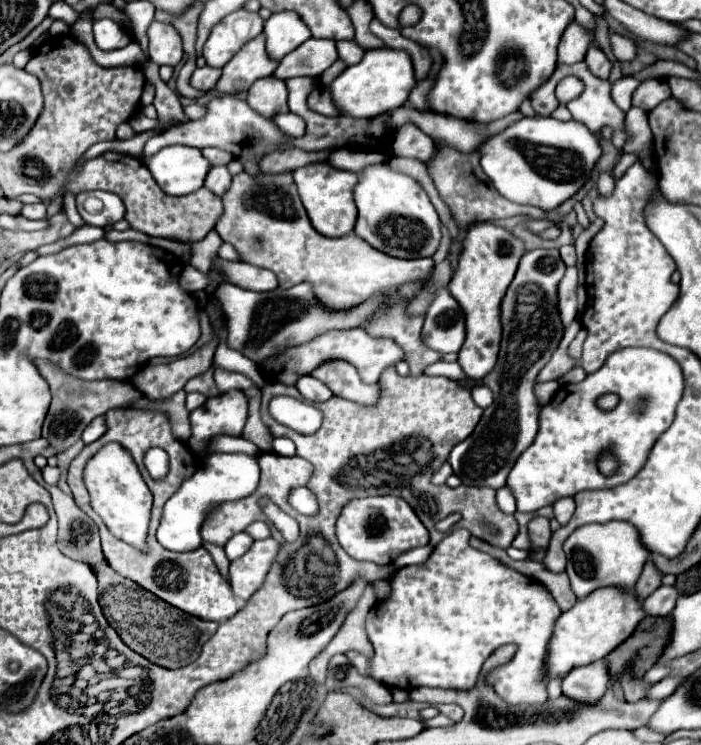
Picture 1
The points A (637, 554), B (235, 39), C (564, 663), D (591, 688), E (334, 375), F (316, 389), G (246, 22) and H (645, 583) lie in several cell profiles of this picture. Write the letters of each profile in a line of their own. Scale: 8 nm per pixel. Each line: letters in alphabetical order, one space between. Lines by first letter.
A
B G
C
D
E
F
H

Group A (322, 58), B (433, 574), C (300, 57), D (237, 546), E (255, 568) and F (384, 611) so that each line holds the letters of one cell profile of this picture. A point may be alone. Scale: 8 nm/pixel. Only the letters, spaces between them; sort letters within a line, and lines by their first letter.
A C
B F
D
E

